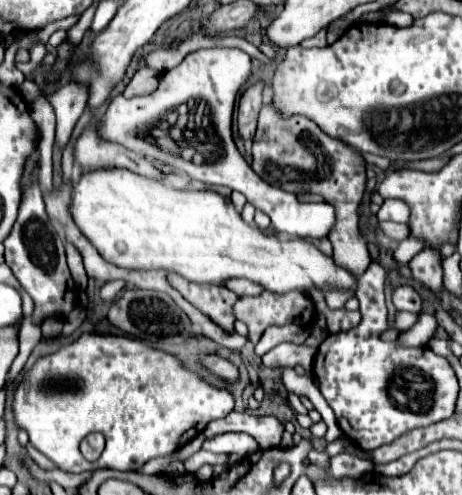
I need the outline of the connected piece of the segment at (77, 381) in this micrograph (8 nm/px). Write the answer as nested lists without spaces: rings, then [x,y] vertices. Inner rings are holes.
[[[82,334],[78,340],[64,344],[58,352],[36,360],[30,372],[22,372],[22,378],[24,380],[14,388],[14,422],[18,428],[28,432],[30,444],[64,472],[98,468],[140,470],[150,458],[172,454],[176,448],[184,446],[192,434],[200,434],[208,422],[224,418],[234,408],[234,400],[228,390],[206,384],[194,372],[182,368],[174,356],[154,350],[142,340],[112,334]],[[94,430],[104,434],[106,450],[98,462],[88,462],[82,458],[78,446],[82,438]]]

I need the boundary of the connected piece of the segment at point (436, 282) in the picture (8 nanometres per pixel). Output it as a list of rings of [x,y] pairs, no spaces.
[[[438,246],[422,250],[420,254],[416,254],[410,260],[408,266],[410,266],[414,278],[418,282],[422,282],[424,286],[428,286],[432,292],[442,292],[444,290],[442,256],[440,256],[440,248]]]

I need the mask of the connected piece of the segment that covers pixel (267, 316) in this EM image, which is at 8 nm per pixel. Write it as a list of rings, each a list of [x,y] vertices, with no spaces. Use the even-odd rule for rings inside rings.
[[[264,290],[258,296],[242,296],[234,304],[234,318],[250,330],[248,338],[256,344],[268,326],[284,326],[302,316],[312,306],[308,294],[272,294]]]

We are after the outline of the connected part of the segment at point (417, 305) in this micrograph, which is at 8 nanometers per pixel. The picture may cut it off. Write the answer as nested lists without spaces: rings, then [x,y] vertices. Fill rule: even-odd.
[[[398,286],[394,290],[394,306],[404,312],[420,312],[424,300],[412,286]]]

